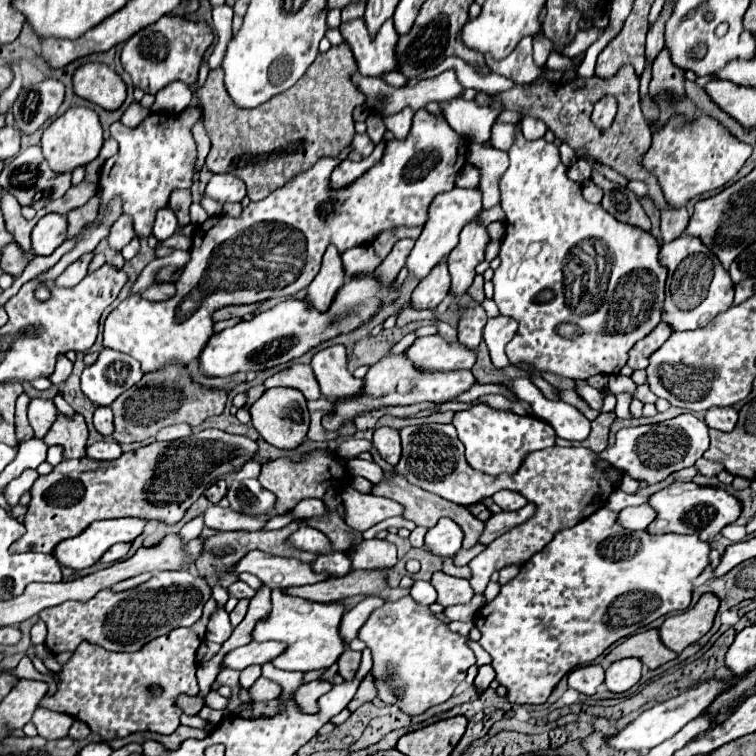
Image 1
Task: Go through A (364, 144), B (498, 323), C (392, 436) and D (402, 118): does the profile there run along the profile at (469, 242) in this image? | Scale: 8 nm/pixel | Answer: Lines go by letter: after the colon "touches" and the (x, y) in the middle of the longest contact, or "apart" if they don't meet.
A: apart
B: apart
C: apart
D: apart

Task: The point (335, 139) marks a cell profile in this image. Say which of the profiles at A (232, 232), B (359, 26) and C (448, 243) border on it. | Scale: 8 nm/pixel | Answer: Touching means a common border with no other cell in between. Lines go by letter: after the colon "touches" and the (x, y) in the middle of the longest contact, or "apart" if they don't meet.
A: touches (290, 180)
B: touches (353, 54)
C: apart

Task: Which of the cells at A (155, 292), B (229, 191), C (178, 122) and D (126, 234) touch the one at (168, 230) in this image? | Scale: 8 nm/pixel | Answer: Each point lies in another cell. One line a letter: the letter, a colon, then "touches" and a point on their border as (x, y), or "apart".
A: apart
B: apart
C: touches (155, 217)
D: apart

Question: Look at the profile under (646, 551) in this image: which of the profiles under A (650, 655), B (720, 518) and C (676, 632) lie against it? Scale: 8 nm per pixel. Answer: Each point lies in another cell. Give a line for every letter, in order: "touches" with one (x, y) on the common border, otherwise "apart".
A: touches (634, 634)
B: touches (678, 533)
C: touches (682, 610)

